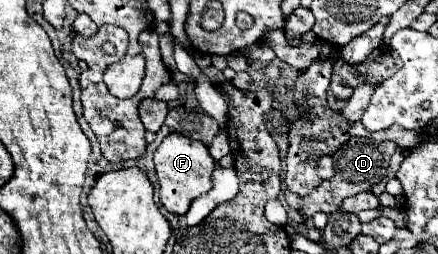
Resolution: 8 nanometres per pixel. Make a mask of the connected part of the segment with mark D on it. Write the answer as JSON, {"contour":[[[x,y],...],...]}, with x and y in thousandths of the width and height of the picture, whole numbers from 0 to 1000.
{"contour":[[[801,539],[801,555],[792,555],[765,610],[760,610],[760,642],[765,642],[765,697],[756,713],[737,713],[724,744],[715,744],[701,776],[676,776],[674,760],[651,744],[651,783],[664,823],[715,854],[724,831],[737,839],[765,839],[783,783],[815,768],[824,752],[847,752],[847,736],[856,720],[865,720],[879,697],[879,673],[888,657],[888,626],[897,610],[897,594],[906,587],[902,563],[893,555],[856,555],[842,539]]]}

